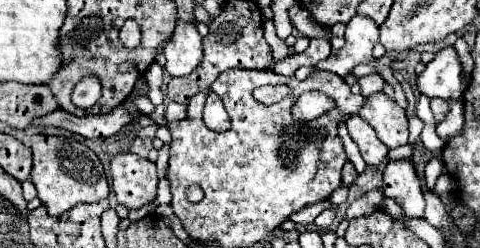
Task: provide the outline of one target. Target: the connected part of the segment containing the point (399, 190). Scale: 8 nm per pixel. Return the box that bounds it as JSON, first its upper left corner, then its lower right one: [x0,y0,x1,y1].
[383,160,425,216]

